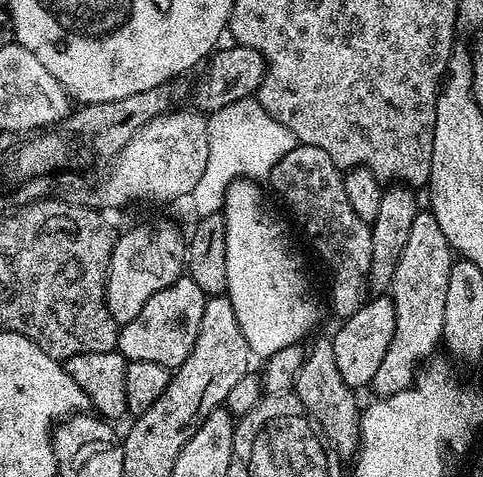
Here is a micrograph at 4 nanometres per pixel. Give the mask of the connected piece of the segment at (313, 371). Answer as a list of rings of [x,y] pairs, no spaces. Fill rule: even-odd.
[[[329,339],[320,341],[314,349],[310,348],[305,353],[305,360],[301,362],[299,372],[295,376],[292,392],[318,421],[333,451],[342,458],[353,457],[360,443],[362,408],[354,397],[357,396],[355,389],[347,386],[344,378],[340,378],[340,369],[336,367],[334,345]]]

